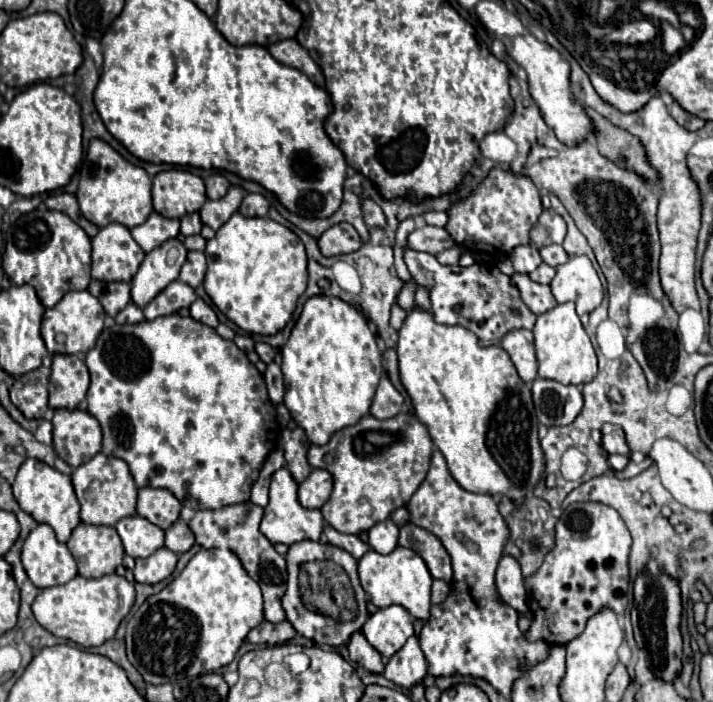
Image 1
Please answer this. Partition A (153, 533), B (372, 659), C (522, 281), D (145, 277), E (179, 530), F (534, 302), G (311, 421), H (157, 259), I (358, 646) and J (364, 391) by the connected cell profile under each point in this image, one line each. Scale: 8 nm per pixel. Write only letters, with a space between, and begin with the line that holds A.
A
B I
C F
D H
E
G J

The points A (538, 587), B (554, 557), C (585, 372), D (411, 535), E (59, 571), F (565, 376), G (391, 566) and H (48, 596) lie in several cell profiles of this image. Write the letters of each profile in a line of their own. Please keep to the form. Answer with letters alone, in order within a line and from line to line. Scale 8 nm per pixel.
A B
C F
D
E
G
H

